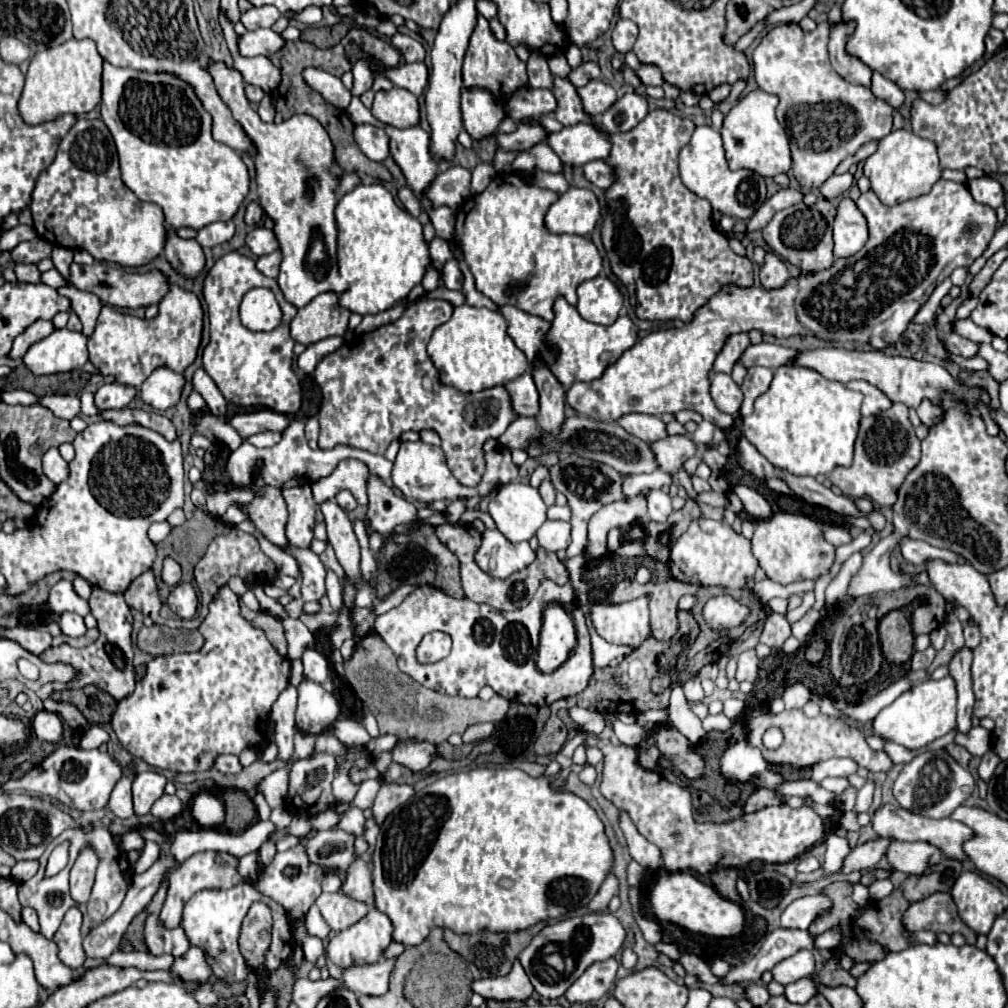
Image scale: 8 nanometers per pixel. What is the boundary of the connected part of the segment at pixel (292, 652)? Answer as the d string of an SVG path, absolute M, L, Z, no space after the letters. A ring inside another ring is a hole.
M285 618L283 620L283 628L285 628L285 638L287 638L287 646L289 646L289 660L301 658L303 650L315 644L313 634L307 630L307 626L301 620L293 620L293 618Z

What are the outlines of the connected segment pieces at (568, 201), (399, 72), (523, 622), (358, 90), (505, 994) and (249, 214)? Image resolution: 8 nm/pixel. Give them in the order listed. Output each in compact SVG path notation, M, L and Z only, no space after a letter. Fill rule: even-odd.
M571 186L547 212L545 224L553 234L579 234L593 232L601 218L597 196L587 188Z
M413 62L413 64L403 64L397 68L385 68L385 76L399 88L405 88L413 92L415 96L421 96L423 90L427 88L427 78L429 70L423 62Z
M545 580L533 600L513 612L499 612L489 604L477 604L469 598L451 598L435 586L419 586L413 594L409 594L397 608L377 616L375 632L385 640L385 644L397 656L401 672L409 674L421 686L435 690L439 694L461 696L461 698L475 698L483 686L491 686L497 694L511 702L521 704L535 704L535 706L549 706L555 700L569 698L579 694L587 688L587 682L593 674L591 662L591 636L587 628L585 614L575 608L573 620L577 628L577 646L569 660L561 664L557 670L545 674L537 668L537 636L541 630L543 608L547 604L571 604L575 600L575 590L571 580L563 586L557 586L551 580ZM507 626L507 632L503 632ZM433 630L443 630L453 636L453 650L449 658L433 664L419 664L415 650L417 638Z
M357 60L355 62L355 66L353 66L353 88L351 88L351 94L353 96L361 96L363 92L367 92L369 88L371 88L371 84L373 84L373 70L367 66L367 62L365 60Z
M519 960L513 964L513 970L507 976L473 980L471 988L475 994L483 996L485 1000L497 1000L497 1002L505 1002L505 1000L521 1002L533 994L533 984L529 982Z
M251 202L249 206L247 206L247 212L245 212L245 222L247 222L247 226L257 226L259 222L261 222L261 218L263 218L263 208L259 206L259 204L255 204L255 202Z

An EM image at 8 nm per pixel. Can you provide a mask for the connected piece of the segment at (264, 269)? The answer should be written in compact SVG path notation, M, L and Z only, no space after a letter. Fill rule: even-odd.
M275 250L273 254L267 254L267 256L257 258L259 272L265 274L265 276L269 276L269 278L277 278L279 266L281 266L281 250Z

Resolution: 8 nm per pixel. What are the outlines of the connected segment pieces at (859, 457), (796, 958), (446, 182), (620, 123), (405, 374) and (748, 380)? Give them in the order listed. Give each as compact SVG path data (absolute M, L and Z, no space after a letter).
M893 404L881 414L861 418L853 464L849 468L835 468L829 474L829 480L847 498L869 498L877 506L893 506L899 486L903 484L907 472L917 466L919 456L919 438L915 436L915 428L907 418L907 406Z
M799 950L797 954L793 954L791 958L785 958L781 960L777 966L773 966L771 974L773 978L787 986L791 982L797 982L805 976L811 976L815 970L815 960L813 960L813 954L809 950Z
M451 166L449 170L439 172L425 188L425 198L433 208L449 206L455 210L461 202L471 198L471 172L461 166Z
M625 94L603 116L601 124L611 132L627 132L647 116L647 98L641 94Z
M445 300L411 304L399 320L373 332L357 334L317 364L313 378L323 394L319 410L319 448L347 444L373 454L385 454L387 446L403 432L433 428L443 440L451 474L463 486L477 486L477 482L481 482L485 472L483 444L489 438L499 438L517 414L503 386L481 390L477 402L469 394L459 400L459 390L441 384L425 346L433 330L451 318L451 312L453 306Z
M753 366L747 370L747 376L741 384L741 390L743 390L743 404L741 404L741 416L747 416L753 412L753 402L757 396L761 396L769 384L773 380L773 372L769 368L761 368L761 366Z

